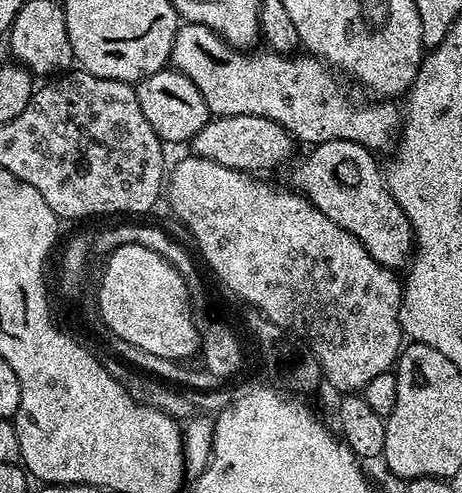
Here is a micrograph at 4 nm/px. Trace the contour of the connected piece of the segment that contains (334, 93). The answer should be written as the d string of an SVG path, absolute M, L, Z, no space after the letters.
M185 23L177 30L169 59L172 68L187 75L187 79L191 79L191 83L199 87L213 117L259 115L263 119L279 123L279 127L286 129L298 142L306 141L306 146L309 147L331 139L347 139L372 149L374 154L382 155L381 153L385 152L388 154L396 146L401 135L403 113L398 106L397 109L393 106L396 104L392 100L368 99L369 101L361 101L356 105L355 102L349 101L348 95L345 94L345 89L341 86L342 78L316 57L286 55L272 51L253 52L257 51L245 52L228 45L222 37L207 27Z

